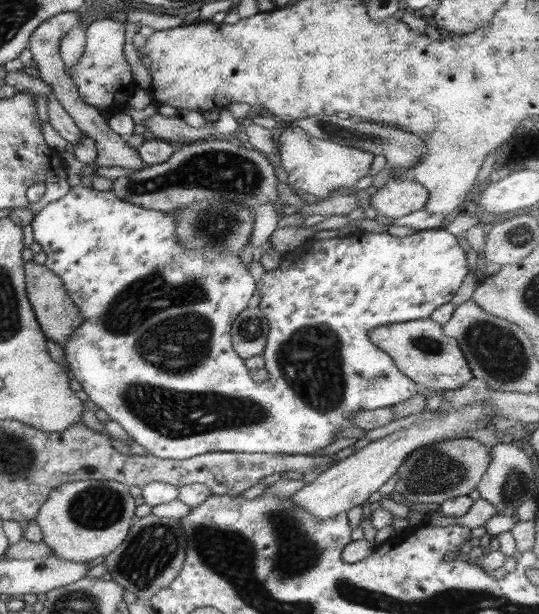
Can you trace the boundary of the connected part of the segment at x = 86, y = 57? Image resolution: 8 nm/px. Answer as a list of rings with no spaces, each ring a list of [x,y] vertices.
[[[98,17],[85,29],[85,47],[76,65],[70,68],[69,79],[74,83],[80,100],[86,105],[113,116],[122,113],[130,96],[137,91],[132,82],[130,66],[123,55],[124,23]]]

